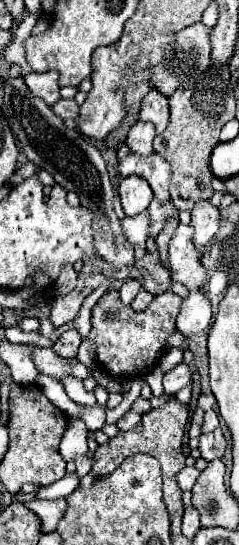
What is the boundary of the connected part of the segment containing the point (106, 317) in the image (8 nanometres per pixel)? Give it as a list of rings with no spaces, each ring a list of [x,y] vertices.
[[[115,290],[105,292],[93,308],[93,328],[89,332],[89,338],[97,342],[101,368],[105,368],[105,372],[111,372],[117,378],[147,374],[165,352],[165,340],[175,330],[175,318],[179,314],[181,300],[181,296],[167,290],[165,294],[153,298],[147,312],[133,312],[131,306],[125,306],[119,300],[119,294]]]

